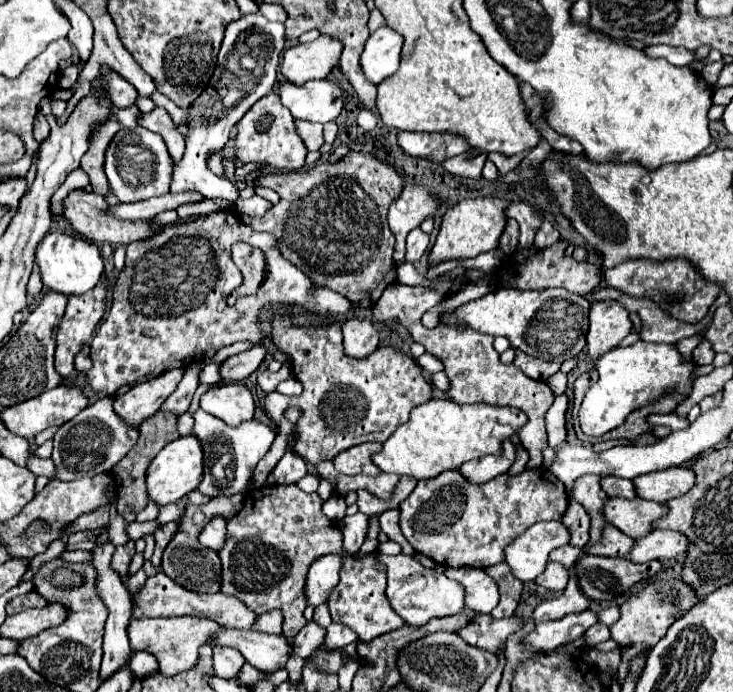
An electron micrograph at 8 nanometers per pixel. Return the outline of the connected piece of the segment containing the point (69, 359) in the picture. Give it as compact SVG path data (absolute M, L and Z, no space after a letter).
M104 272L100 282L96 284L96 288L80 294L80 296L70 296L68 304L66 304L66 314L58 326L56 332L56 372L60 372L66 380L74 380L76 378L76 368L74 368L74 356L82 350L82 346L90 340L96 324L102 320L104 312L106 312L106 298L108 298L108 274Z

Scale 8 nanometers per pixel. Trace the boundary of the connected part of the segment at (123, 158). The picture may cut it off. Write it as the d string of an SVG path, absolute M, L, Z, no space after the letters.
M136 126L134 130L122 128L108 146L104 170L112 192L120 198L120 202L138 202L168 192L172 178L172 158L168 156L168 150L164 148L164 140L160 140L160 136L140 126Z

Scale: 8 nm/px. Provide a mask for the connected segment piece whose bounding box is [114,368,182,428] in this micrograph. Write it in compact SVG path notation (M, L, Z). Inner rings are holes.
M182 368L164 372L146 384L138 384L124 396L118 396L114 400L114 412L132 428L140 428L140 424L148 418L152 418L164 400L174 392L182 378Z

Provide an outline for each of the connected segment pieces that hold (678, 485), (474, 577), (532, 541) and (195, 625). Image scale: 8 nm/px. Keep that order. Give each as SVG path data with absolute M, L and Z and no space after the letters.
M676 466L676 468L638 476L636 480L632 480L632 484L636 488L638 498L652 500L658 504L666 504L668 500L688 492L692 488L694 480L696 478L692 476L692 472L688 468Z
M446 568L444 574L464 586L464 600L470 610L478 614L490 614L490 610L498 604L500 594L496 582L480 568Z
M540 522L520 534L504 548L504 562L510 566L514 578L530 582L544 572L548 554L570 540L562 522Z
M170 616L170 618L130 618L128 624L128 638L132 650L146 650L156 656L160 664L160 672L166 676L174 676L180 670L192 668L198 660L198 648L202 644L208 644L212 632L220 628L216 622L208 618L196 618L196 616Z

